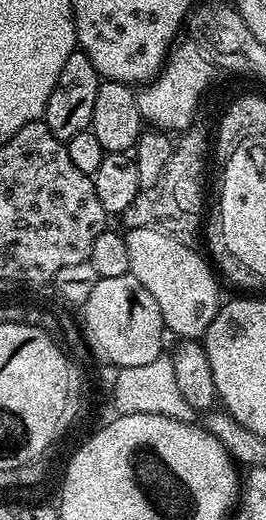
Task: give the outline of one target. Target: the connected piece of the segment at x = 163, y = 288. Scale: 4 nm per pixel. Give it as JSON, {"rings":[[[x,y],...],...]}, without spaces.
{"rings":[[[150,228],[128,230],[124,239],[126,252],[130,252],[130,272],[138,284],[142,284],[142,288],[154,296],[154,304],[158,304],[162,312],[165,331],[169,335],[177,334],[175,337],[180,340],[203,339],[222,305],[220,286],[216,283],[217,275],[209,259],[203,253],[200,255],[199,249]]]}

